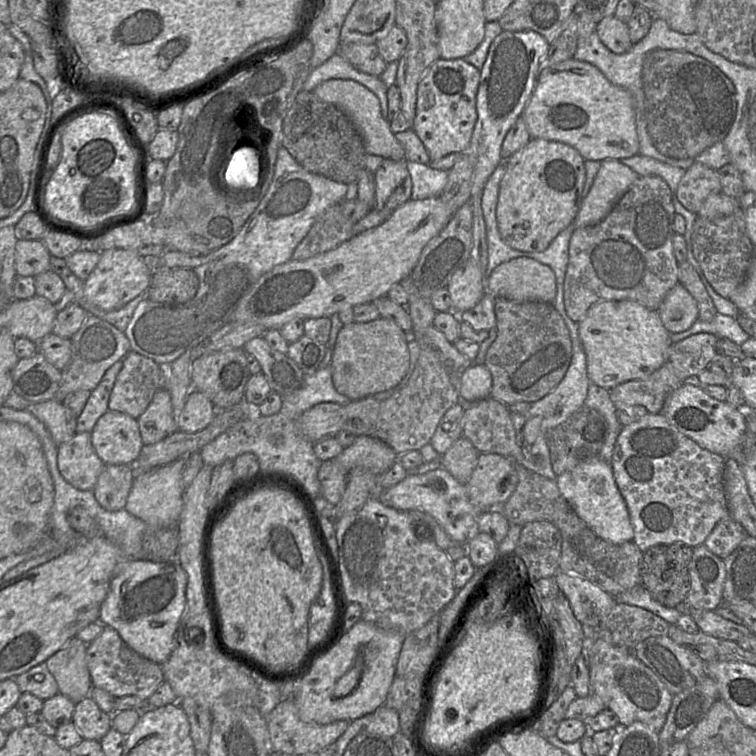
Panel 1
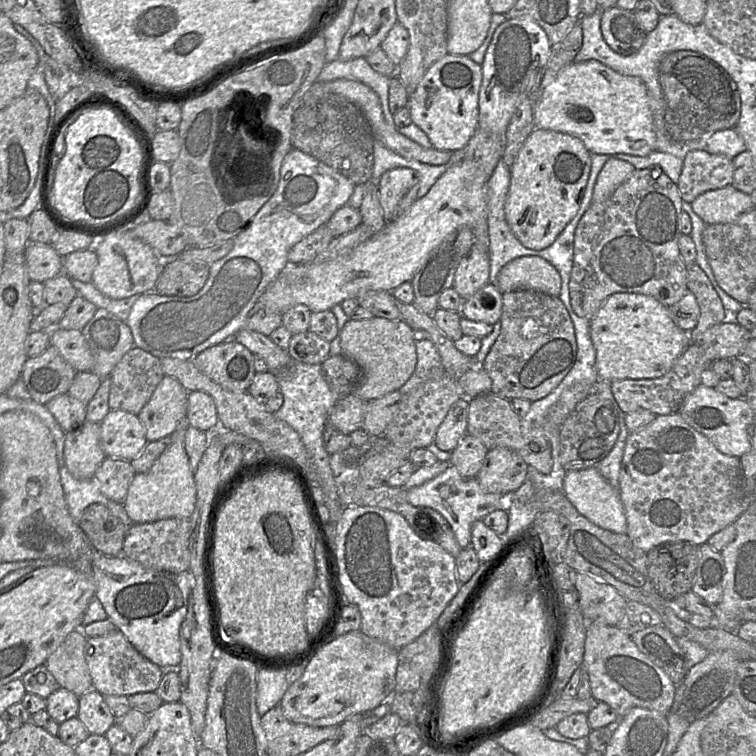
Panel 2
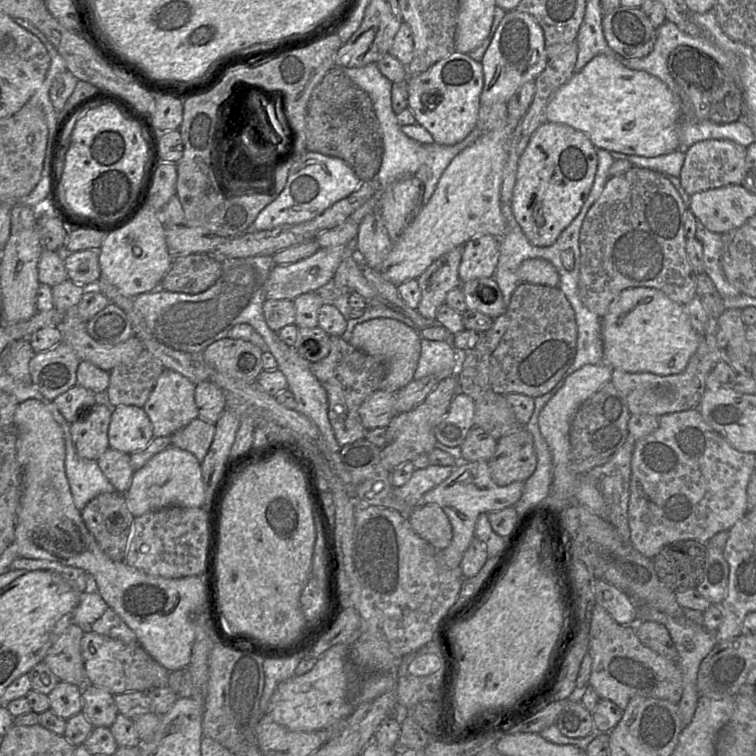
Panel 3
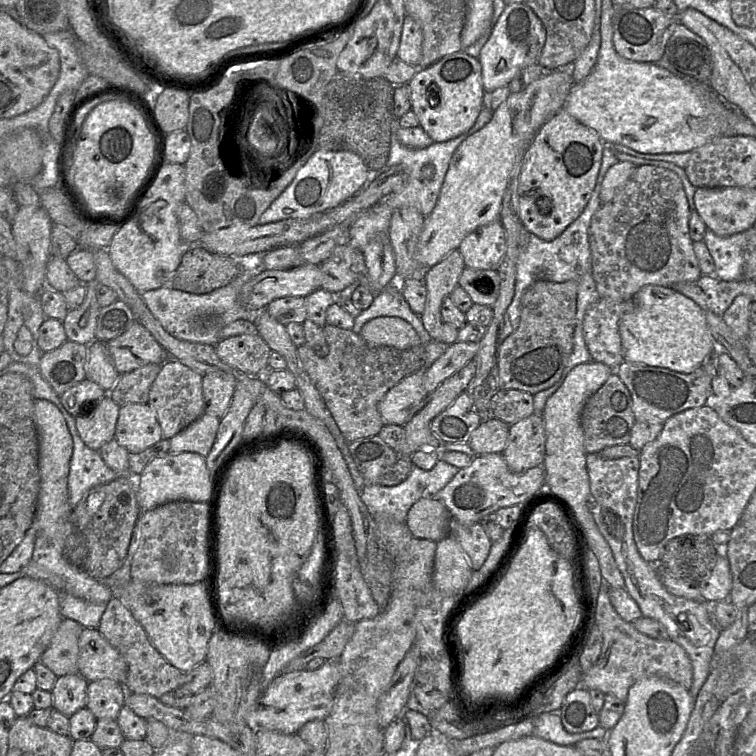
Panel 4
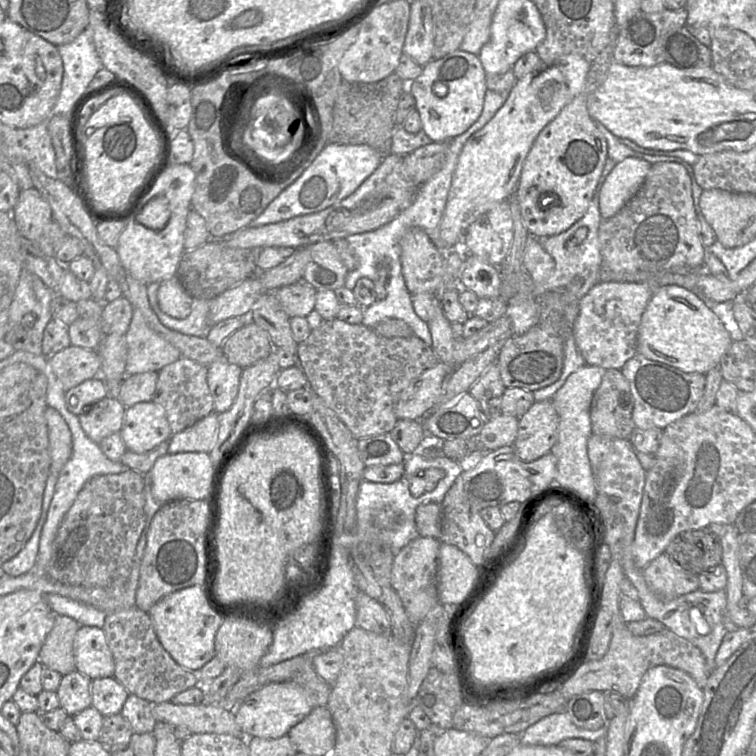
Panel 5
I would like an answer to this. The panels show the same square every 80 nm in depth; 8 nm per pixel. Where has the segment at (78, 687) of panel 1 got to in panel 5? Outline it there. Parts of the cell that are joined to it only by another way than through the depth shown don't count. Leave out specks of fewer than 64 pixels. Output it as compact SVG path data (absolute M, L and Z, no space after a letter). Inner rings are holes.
M56 615L53 628L39 652L40 662L63 676L74 671L74 639L79 627L80 624L72 617Z

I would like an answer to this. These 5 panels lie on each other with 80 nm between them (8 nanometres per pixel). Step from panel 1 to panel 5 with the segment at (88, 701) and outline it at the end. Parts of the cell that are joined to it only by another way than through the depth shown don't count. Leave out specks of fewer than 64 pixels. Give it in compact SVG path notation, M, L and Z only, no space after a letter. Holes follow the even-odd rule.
M114 676L92 680L91 694L91 706L103 716L120 713L129 696L127 689Z

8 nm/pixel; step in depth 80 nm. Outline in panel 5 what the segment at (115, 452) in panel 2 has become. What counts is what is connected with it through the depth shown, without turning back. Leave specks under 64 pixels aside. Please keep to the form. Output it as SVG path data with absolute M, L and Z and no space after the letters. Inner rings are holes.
M154 401L126 407L119 433L126 449L138 454L157 448L173 436L165 409Z

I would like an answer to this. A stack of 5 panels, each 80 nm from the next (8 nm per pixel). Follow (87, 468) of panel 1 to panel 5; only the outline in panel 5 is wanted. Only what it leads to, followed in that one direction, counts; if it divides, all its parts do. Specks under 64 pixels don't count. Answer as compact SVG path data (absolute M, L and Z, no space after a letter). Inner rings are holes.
M107 395L95 402L79 415L79 421L85 434L95 443L119 432L126 407L113 395Z

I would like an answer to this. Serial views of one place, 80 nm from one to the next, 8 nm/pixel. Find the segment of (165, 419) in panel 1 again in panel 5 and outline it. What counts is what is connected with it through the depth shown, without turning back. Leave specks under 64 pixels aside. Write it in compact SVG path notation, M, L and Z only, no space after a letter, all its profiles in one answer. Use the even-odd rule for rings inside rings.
M181 357L179 360L165 366L158 372L158 380L152 401L161 405L166 412L172 435L175 435L214 412L213 398L207 382L208 366L194 360Z

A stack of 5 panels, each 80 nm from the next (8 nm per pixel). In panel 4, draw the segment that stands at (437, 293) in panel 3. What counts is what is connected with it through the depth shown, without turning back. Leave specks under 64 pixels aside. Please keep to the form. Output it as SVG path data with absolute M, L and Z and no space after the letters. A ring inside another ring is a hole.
M458 249L447 254L424 275L427 296L425 308L420 315L422 323L433 341L440 337L441 305L443 300L458 286L464 269L464 261Z

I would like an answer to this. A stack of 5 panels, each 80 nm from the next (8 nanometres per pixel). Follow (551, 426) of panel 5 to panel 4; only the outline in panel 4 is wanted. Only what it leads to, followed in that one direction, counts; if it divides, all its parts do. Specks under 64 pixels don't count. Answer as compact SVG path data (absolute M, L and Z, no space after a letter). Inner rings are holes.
M532 414L509 425L506 448L502 455L514 473L543 465L546 454L546 432L542 414Z

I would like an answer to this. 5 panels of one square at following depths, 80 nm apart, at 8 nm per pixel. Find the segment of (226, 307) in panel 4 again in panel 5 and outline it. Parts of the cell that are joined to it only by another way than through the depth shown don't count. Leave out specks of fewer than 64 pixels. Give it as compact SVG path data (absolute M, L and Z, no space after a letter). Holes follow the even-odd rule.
M152 282L147 285L149 303L160 322L167 328L179 333L191 336L206 337L210 329L209 301L201 298L193 298L191 313L183 319L172 317L159 306L158 289L160 282Z

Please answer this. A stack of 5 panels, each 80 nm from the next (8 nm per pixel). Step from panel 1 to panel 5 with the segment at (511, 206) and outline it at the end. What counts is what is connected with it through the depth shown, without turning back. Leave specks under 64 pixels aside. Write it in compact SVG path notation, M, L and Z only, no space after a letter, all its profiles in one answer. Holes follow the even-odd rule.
M580 94L540 131L524 160L515 199L527 231L537 238L553 236L566 231L582 218L593 197L607 158L607 141L588 113L586 96Z

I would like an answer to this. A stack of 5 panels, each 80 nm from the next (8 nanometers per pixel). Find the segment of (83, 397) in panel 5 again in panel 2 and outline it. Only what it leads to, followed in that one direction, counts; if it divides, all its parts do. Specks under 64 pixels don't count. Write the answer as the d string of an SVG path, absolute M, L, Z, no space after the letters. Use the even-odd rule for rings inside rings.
M67 393L56 396L45 406L65 433L76 430L85 422L87 404Z

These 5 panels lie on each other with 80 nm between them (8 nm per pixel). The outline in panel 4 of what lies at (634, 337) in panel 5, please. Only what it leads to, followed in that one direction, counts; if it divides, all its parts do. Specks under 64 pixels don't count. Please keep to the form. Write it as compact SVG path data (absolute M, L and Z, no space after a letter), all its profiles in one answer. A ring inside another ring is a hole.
M599 297L586 310L583 320L583 335L593 361L601 362L611 368L617 368L624 362L624 351L619 332L619 323L622 316L632 308L632 299L614 302Z

